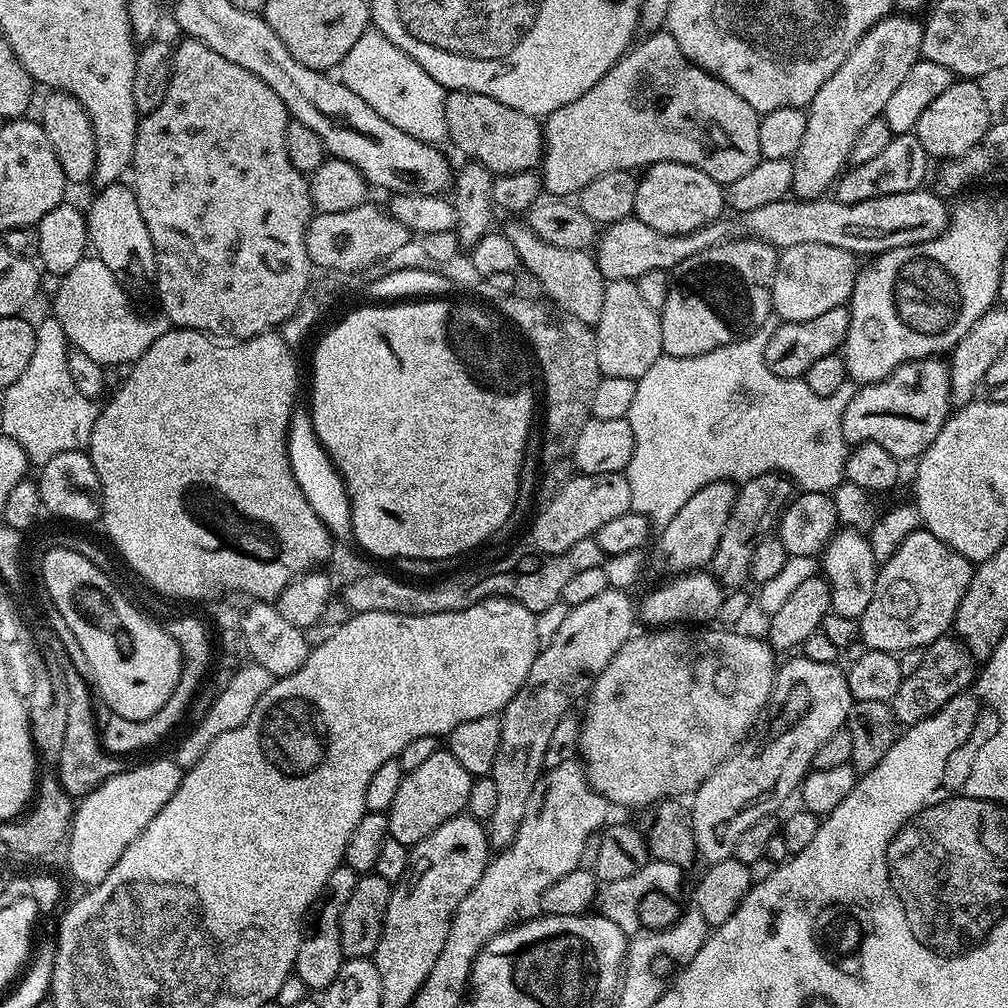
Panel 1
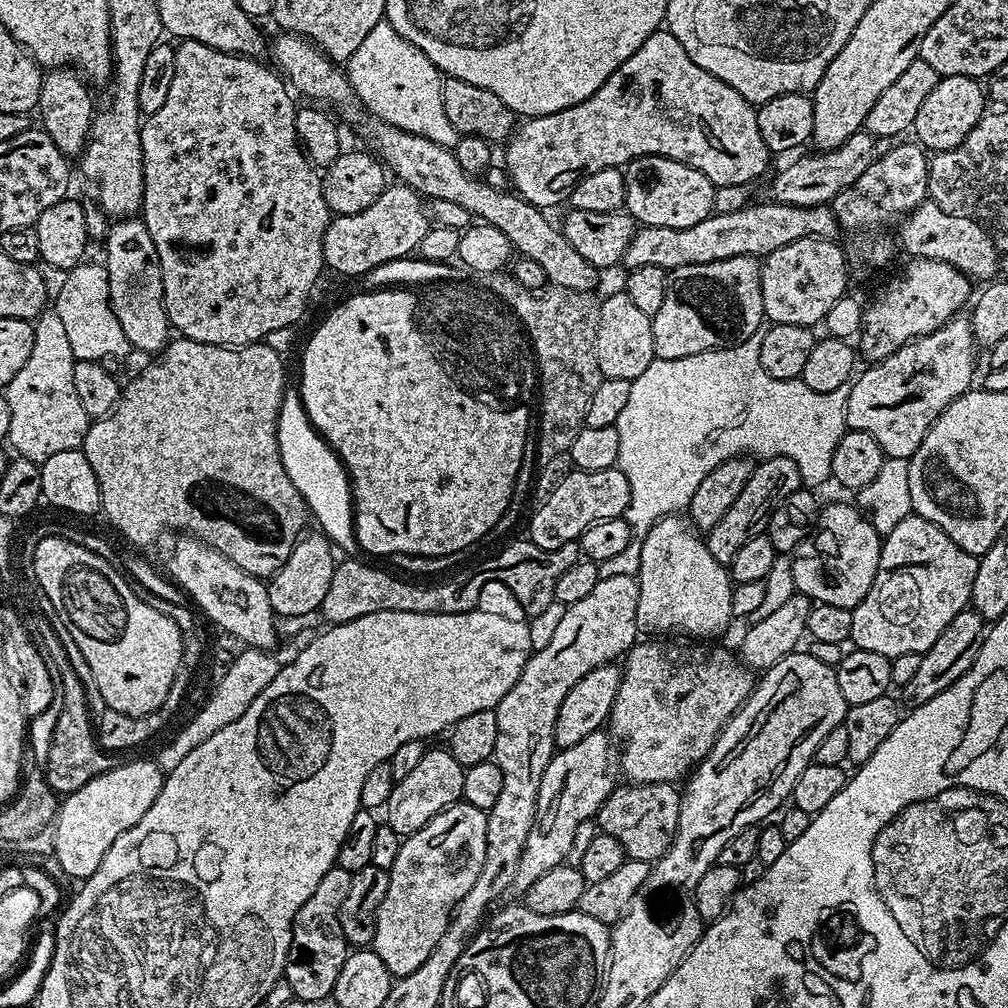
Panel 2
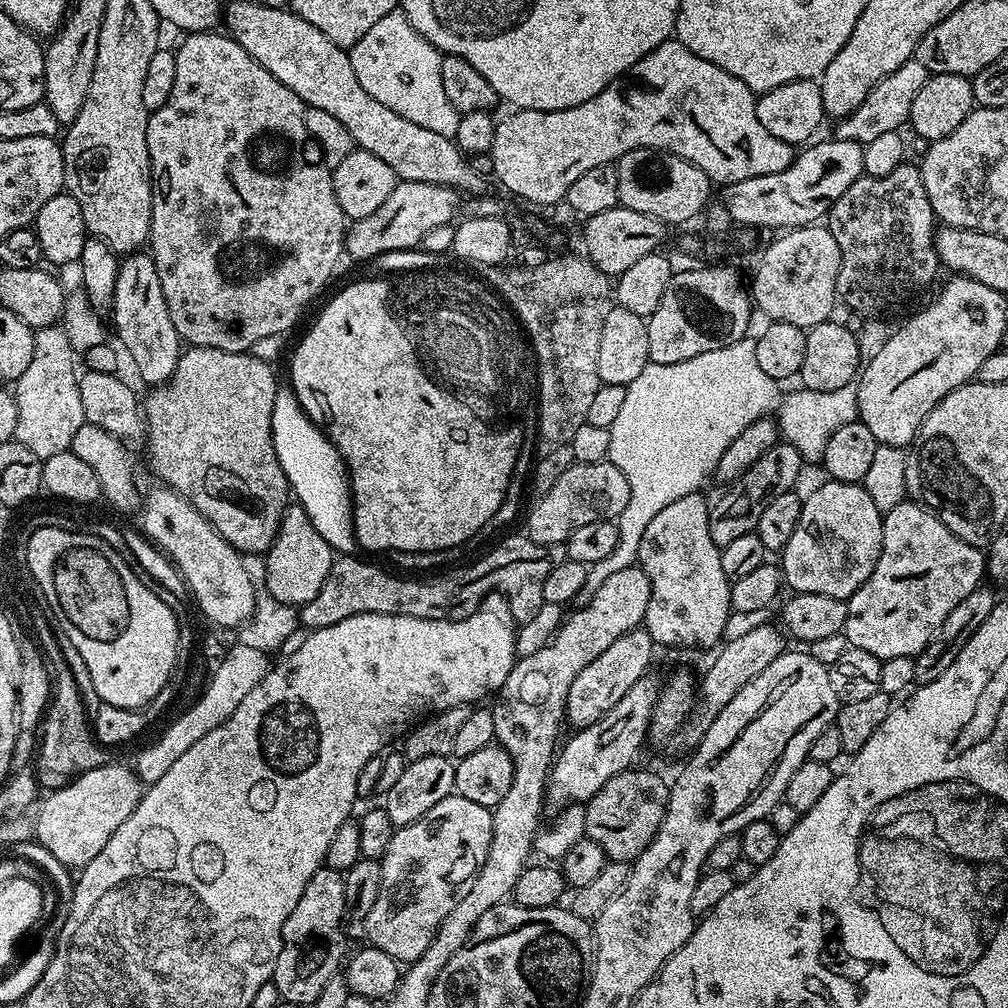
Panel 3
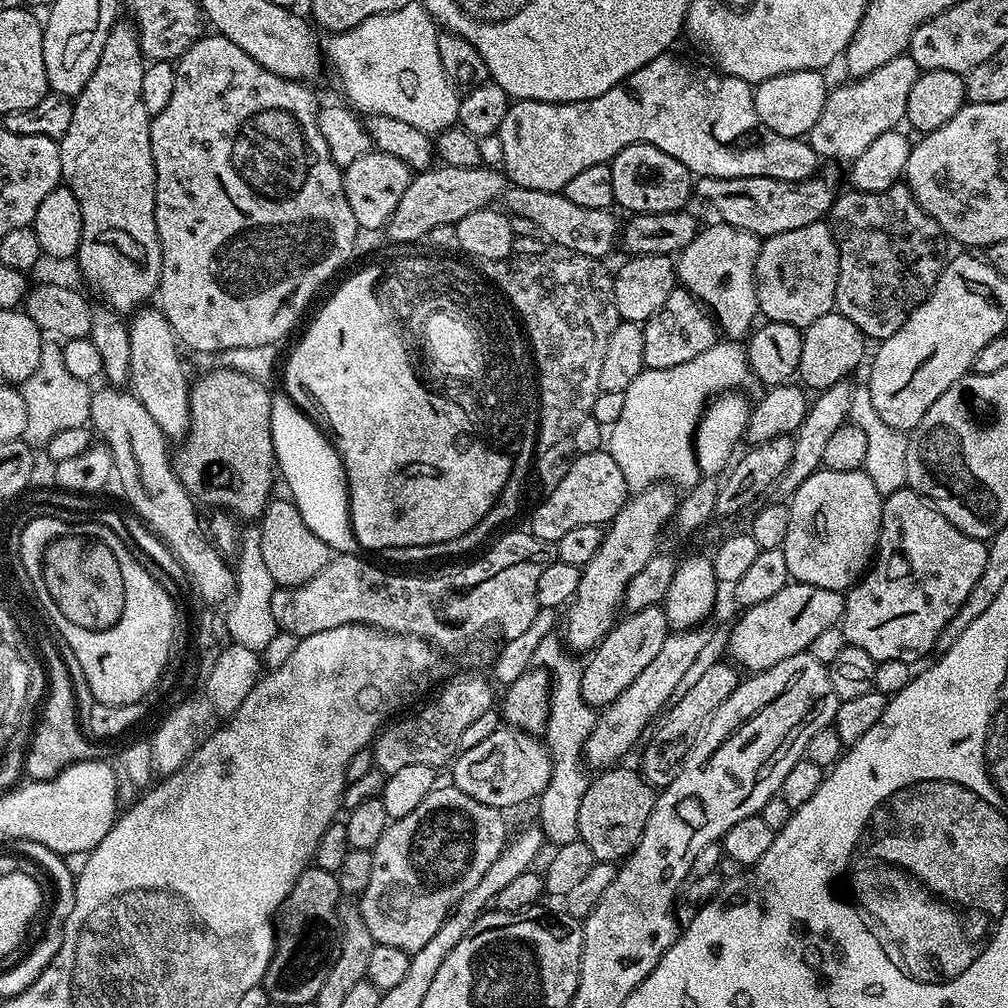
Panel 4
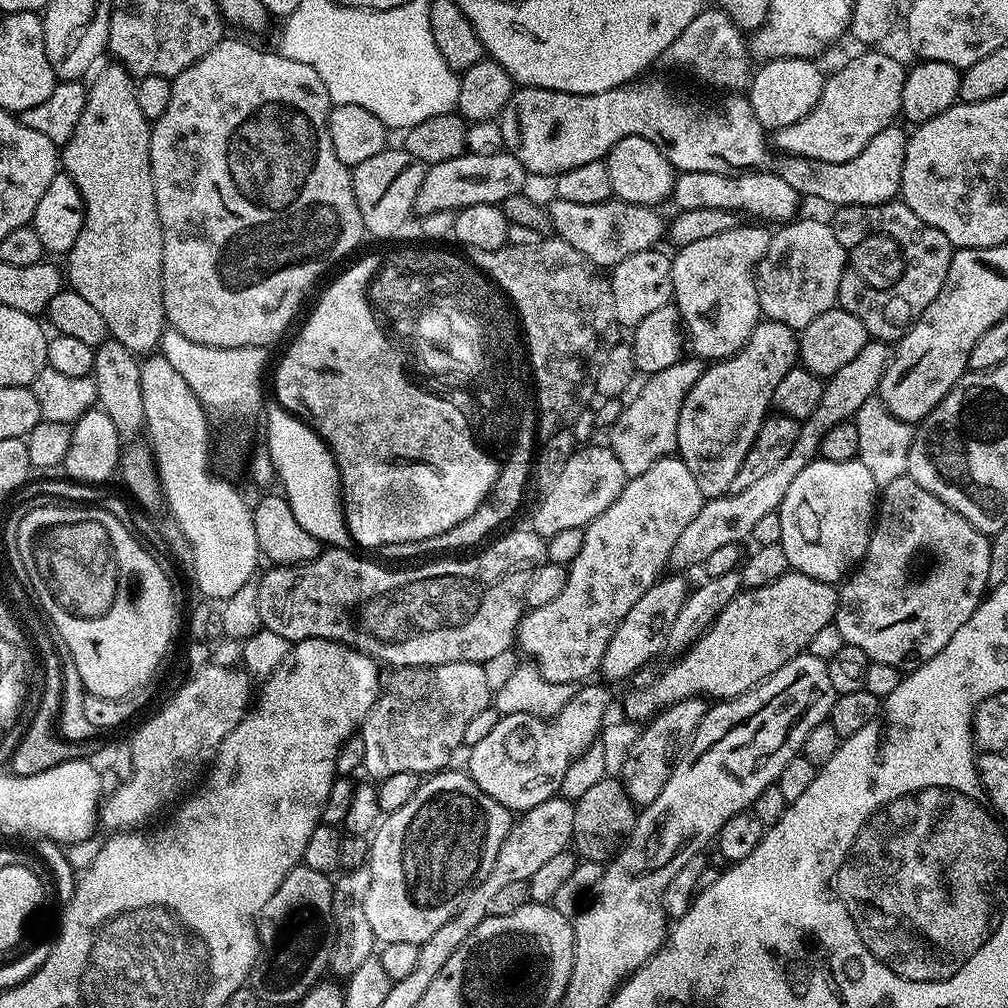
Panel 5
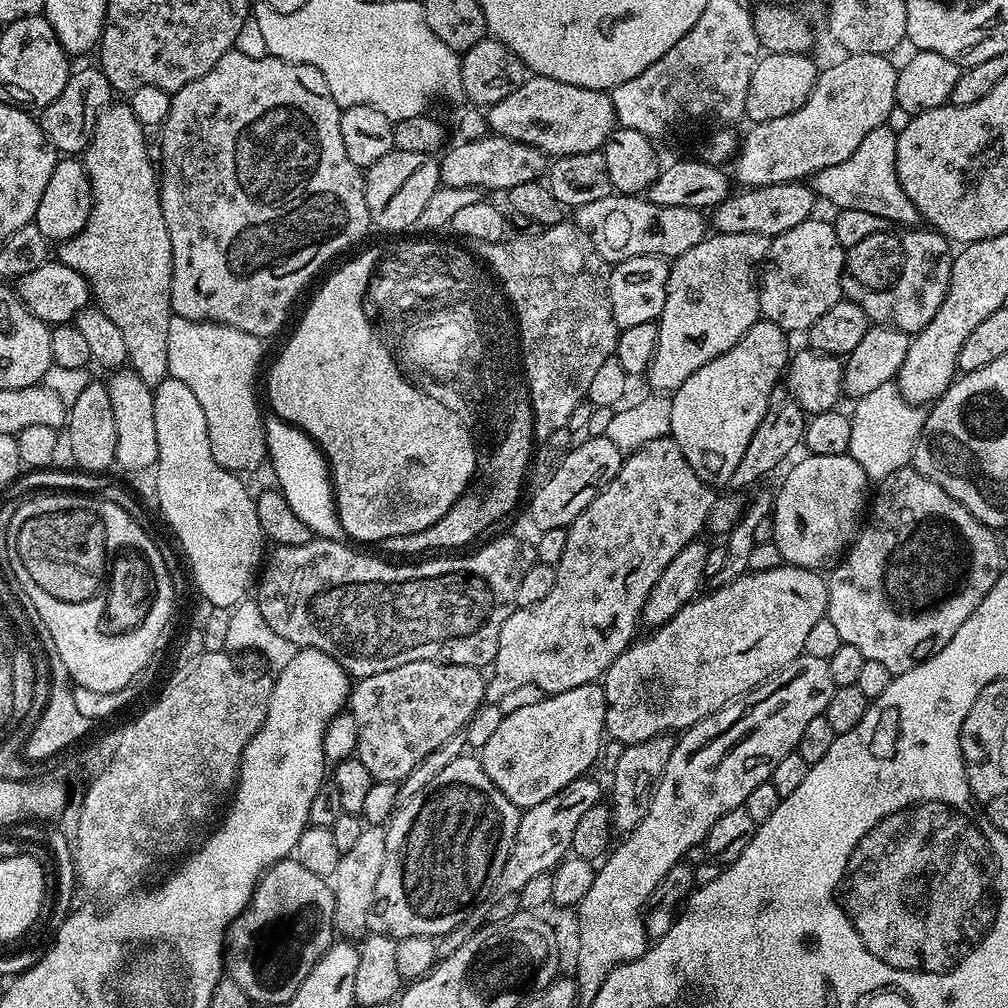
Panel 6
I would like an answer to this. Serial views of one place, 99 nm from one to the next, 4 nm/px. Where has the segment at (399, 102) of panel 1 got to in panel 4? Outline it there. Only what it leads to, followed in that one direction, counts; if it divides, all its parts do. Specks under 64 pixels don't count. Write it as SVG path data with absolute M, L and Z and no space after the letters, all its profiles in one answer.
M409 2L402 6L402 10L366 18L366 22L345 32L329 35L327 39L327 59L328 56L332 59L332 64L340 75L340 84L348 95L347 103L355 109L362 108L365 111L363 113L373 116L396 118L398 122L406 122L429 134L445 132L457 123L462 96L456 85L446 78L446 70L442 70L438 54L438 25L424 9L423 3Z

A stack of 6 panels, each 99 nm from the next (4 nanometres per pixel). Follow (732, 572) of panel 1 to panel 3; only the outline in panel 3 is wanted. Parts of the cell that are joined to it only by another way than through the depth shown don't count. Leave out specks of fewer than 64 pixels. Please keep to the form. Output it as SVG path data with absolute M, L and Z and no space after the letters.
M777 442L740 475L735 482L729 483L728 488L720 496L717 504L713 503L708 509L708 521L710 522L710 538L719 548L725 548L734 538L742 538L742 534L750 534L756 531L758 518L769 506L776 495L783 492L791 492L797 487L796 479L800 476L800 467L805 467L806 461L800 455L799 450L790 443Z

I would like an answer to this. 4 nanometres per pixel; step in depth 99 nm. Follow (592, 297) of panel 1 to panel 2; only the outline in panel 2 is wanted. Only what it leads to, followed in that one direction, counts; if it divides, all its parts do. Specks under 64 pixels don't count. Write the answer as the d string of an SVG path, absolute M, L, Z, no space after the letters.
M281 31L279 35L273 44L271 41L270 56L272 52L276 59L275 67L282 73L283 79L297 93L300 91L302 95L309 96L312 99L309 101L319 102L348 119L368 139L371 151L379 157L391 175L392 172L396 175L395 179L399 183L414 189L422 198L429 201L442 198L454 202L465 210L470 210L472 217L479 218L490 226L498 226L498 230L502 230L502 234L510 238L513 249L519 255L521 252L528 262L546 270L548 284L557 284L566 290L579 292L592 292L595 289L598 269L586 262L586 258L582 258L582 254L578 254L578 250L574 250L570 242L566 242L563 231L557 225L555 228L544 217L547 215L541 209L517 196L515 191L494 189L480 176L471 176L458 164L453 149L438 146L438 142L430 142L430 138L410 134L398 126L390 126L384 120L379 120L360 101L354 86L350 86L347 71L337 61L329 60L305 36L295 36L294 33L285 31Z

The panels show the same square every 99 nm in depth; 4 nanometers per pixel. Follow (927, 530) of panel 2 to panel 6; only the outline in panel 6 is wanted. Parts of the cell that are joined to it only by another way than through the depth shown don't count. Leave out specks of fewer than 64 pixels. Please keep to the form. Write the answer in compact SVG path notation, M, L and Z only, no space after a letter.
M909 466L902 470L894 470L894 474L890 474L875 485L874 495L871 497L870 507L866 512L866 519L863 521L860 531L856 533L856 539L853 540L851 548L844 553L839 563L831 569L833 572L827 573L828 610L826 619L834 622L838 634L842 634L844 644L862 650L866 660L882 662L882 666L886 666L886 670L890 670L893 674L899 674L910 670L916 664L927 660L929 656L943 650L946 642L950 642L950 638L954 638L954 634L958 634L958 626L962 626L962 622L966 622L966 618L970 618L970 614L974 614L974 610L978 610L978 602L982 602L982 598L986 598L986 594L990 594L994 582L1000 577L1002 571L1000 563L1002 563L1000 542L993 529L978 522L978 518L974 518L974 514L970 514L970 510L966 510L966 506L962 506L957 500L950 498L950 494L946 494L946 490L942 490L942 486L938 486L938 482L930 482L930 478L918 474L916 468Z

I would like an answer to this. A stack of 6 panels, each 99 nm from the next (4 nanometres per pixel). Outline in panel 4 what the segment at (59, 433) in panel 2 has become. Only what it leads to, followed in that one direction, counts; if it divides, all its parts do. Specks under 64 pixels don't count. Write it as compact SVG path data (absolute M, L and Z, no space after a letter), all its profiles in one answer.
M42 343L42 354L38 358L38 366L34 374L22 385L26 402L26 430L23 439L33 446L47 446L54 434L72 427L85 427L89 423L90 402L93 389L89 382L80 381L66 370L63 361L63 350L59 343Z

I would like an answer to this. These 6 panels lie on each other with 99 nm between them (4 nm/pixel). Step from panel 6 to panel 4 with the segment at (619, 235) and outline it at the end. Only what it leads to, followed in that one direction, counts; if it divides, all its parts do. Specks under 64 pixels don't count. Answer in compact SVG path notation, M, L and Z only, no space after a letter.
M508 186L504 189L502 204L511 215L521 216L534 222L537 233L541 237L549 236L551 243L557 248L574 250L578 254L607 257L607 252L618 244L618 224L609 210L586 210L575 202L570 202L563 192L547 192L546 190L530 190Z

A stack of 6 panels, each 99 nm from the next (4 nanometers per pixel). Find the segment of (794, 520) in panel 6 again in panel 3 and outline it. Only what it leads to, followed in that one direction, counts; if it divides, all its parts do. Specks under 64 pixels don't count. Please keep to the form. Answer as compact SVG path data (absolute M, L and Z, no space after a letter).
M831 478L825 481L825 484L818 485L809 496L803 497L797 525L794 526L794 532L782 552L786 584L787 587L788 584L792 587L793 593L830 594L830 598L847 600L864 585L870 574L874 574L874 566L881 557L883 513L874 505L874 498L870 498L863 483L838 482Z

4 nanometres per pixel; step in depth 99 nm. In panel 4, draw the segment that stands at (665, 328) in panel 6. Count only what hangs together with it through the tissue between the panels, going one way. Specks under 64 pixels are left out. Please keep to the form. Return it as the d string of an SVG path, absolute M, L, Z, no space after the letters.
M723 222L715 223L709 228L701 227L694 242L679 252L675 261L676 278L711 313L725 337L744 338L753 331L758 320L756 263L762 240L753 232Z

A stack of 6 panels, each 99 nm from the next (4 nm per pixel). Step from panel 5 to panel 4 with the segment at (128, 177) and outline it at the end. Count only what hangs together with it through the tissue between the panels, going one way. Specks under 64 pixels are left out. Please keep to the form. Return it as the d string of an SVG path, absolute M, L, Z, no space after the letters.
M117 22L113 24L110 34L106 38L106 46L102 46L102 58L98 58L98 66L94 74L90 74L90 82L74 98L72 105L72 117L70 127L66 134L59 140L60 161L62 170L60 178L63 187L69 188L78 198L78 206L82 210L82 242L78 246L74 257L75 263L80 263L80 272L88 279L88 284L105 300L103 302L112 312L117 314L131 314L147 305L148 300L157 295L160 286L160 271L162 270L162 250L158 238L158 226L156 225L156 167L150 150L150 117L146 106L142 106L142 74L146 67L146 61L140 49L140 39L136 33L136 26L131 22Z

